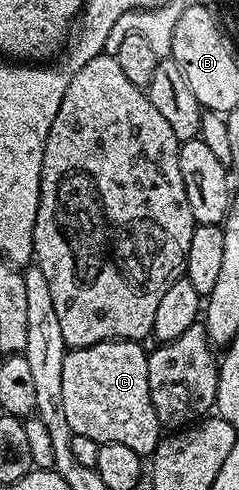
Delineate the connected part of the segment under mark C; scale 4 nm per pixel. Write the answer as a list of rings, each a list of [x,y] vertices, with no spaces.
[[[105,340],[87,348],[72,348],[64,358],[64,414],[75,436],[92,438],[92,442],[107,444],[120,442],[136,450],[140,457],[149,457],[164,435],[156,418],[152,398],[148,394],[148,352],[137,340]]]

